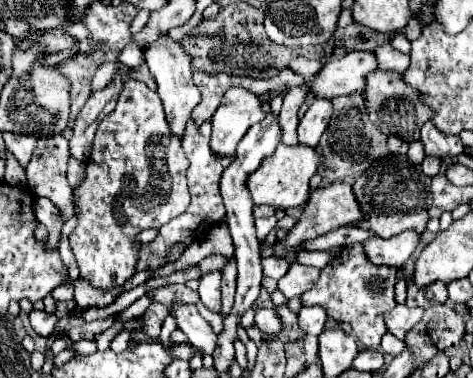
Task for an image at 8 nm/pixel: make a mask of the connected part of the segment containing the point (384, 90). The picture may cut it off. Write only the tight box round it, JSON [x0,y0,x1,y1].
[364,71,434,141]

